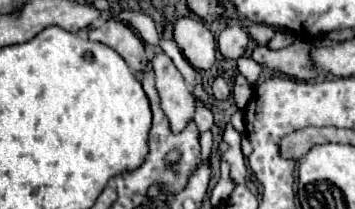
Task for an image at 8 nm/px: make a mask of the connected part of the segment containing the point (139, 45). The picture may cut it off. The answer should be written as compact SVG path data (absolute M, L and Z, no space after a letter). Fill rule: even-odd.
M106 19L98 27L92 27L88 39L112 47L132 71L144 71L148 65L144 41L128 23L120 19Z

